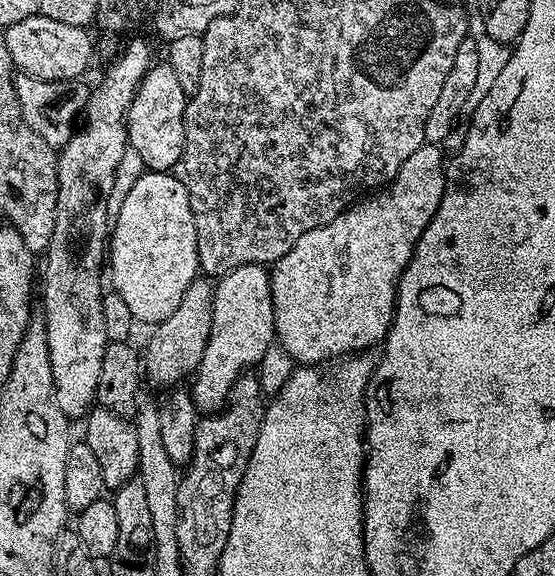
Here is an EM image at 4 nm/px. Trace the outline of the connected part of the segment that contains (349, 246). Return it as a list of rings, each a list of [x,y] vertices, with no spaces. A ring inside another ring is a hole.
[[[423,144],[420,150],[416,150],[416,154],[412,154],[412,158],[408,158],[408,162],[404,162],[404,166],[400,166],[398,177],[390,181],[385,190],[375,191],[373,194],[359,199],[336,218],[332,218],[332,222],[328,222],[316,230],[308,230],[308,234],[300,237],[296,246],[292,246],[292,250],[288,250],[288,254],[284,254],[284,258],[280,258],[269,269],[272,306],[274,307],[274,334],[277,343],[281,344],[284,350],[288,350],[288,354],[299,365],[322,366],[335,358],[373,349],[385,341],[386,334],[390,331],[390,323],[394,320],[394,297],[398,295],[398,283],[402,277],[402,271],[406,269],[412,258],[414,246],[420,242],[420,234],[424,234],[428,222],[432,222],[432,218],[440,206],[440,198],[446,189],[446,164],[444,156],[442,160],[442,154],[444,155],[444,152],[439,145]]]

